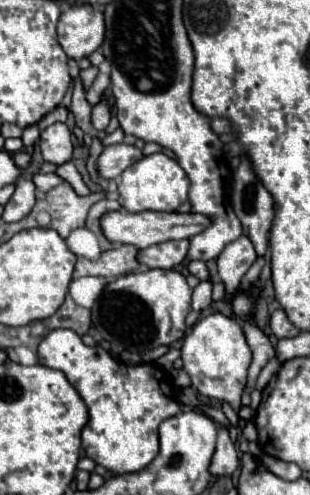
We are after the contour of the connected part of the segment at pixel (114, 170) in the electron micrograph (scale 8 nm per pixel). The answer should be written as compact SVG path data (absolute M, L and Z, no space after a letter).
M108 145L104 147L102 155L98 157L96 169L98 175L104 179L116 179L124 169L134 165L136 161L142 159L142 151L136 145Z

